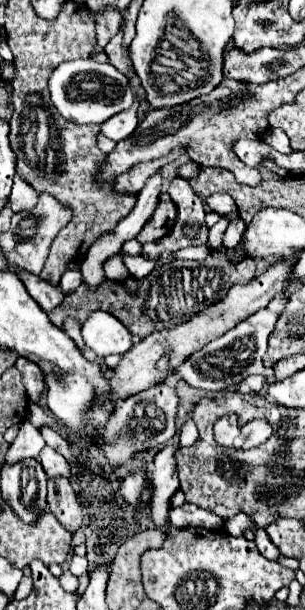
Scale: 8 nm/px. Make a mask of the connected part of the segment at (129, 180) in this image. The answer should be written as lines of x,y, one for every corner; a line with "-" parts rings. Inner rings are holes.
171,150
171,154
167,154
167,156
163,156
163,158
135,164
127,174
123,174
123,176
117,178
115,190
117,190
119,194
139,194
139,190
145,186
145,182
147,182
147,178
149,178
151,174
159,172
165,164
179,160
183,154
185,154
185,150

